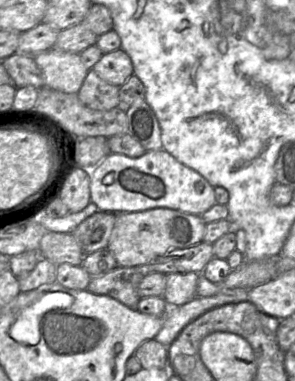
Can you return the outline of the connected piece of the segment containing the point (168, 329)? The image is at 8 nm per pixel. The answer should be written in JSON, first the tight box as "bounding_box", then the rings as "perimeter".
{"bounding_box":[154,288,248,347],"perimeter":[[[240,288],[221,289],[221,292],[214,296],[195,297],[194,299],[192,299],[184,305],[169,307],[168,311],[164,315],[163,326],[154,339],[162,345],[168,347],[183,330],[183,328],[187,326],[190,322],[197,319],[199,316],[203,315],[207,311],[216,307],[246,300],[247,291],[248,290]]]}

